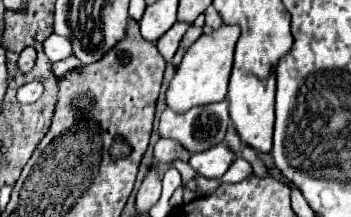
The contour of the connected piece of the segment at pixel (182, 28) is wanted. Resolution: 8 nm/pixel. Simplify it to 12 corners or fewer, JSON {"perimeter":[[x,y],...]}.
{"perimeter":[[176,22],[158,42],[166,62],[176,54],[190,24]]}

